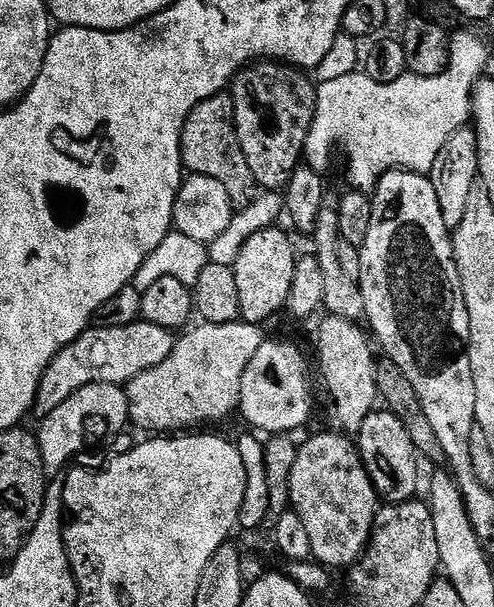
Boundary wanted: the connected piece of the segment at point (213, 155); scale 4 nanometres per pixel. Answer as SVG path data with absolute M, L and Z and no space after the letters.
M233 94L213 95L192 109L182 134L182 165L189 174L216 177L216 181L228 189L228 197L235 208L252 205L252 201L258 198L258 182L256 177L252 177L252 169L248 169L248 161L236 133Z

